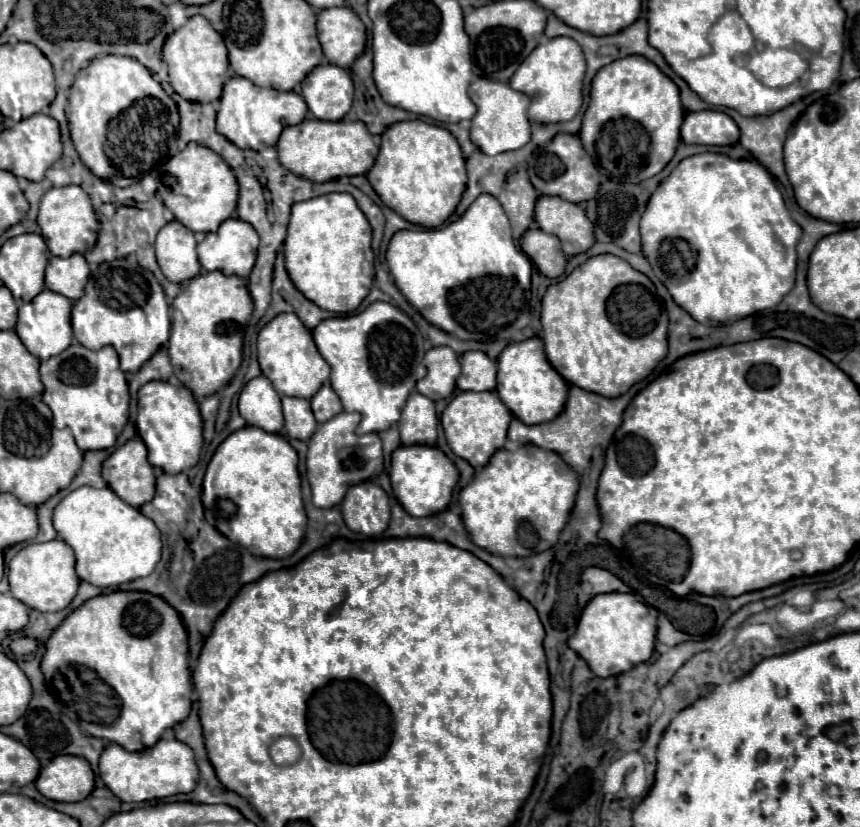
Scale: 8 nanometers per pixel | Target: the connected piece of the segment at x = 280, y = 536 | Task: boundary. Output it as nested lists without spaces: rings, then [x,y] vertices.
[[[242,427],[228,435],[208,463],[202,483],[202,503],[206,521],[256,557],[286,559],[302,543],[306,511],[300,491],[298,455],[276,433]]]

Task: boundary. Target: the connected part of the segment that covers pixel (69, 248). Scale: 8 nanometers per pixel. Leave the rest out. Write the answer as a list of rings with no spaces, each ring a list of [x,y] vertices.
[[[78,185],[52,187],[44,193],[38,209],[38,225],[52,256],[70,257],[72,253],[84,253],[94,247],[98,233],[98,217],[92,209],[90,197]]]

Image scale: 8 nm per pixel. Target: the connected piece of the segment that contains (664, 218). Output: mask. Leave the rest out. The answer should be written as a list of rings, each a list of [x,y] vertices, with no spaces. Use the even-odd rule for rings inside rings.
[[[700,153],[682,159],[652,193],[640,219],[642,255],[664,283],[674,303],[688,311],[698,323],[734,323],[758,311],[776,307],[794,287],[796,243],[800,235],[800,225],[792,221],[780,190],[764,165],[748,159],[730,159],[720,153]],[[664,239],[684,239],[690,249],[698,253],[696,267],[690,275],[672,275],[660,269],[658,249]]]

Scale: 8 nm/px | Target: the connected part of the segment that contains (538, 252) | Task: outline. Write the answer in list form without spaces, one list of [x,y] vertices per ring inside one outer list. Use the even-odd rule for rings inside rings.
[[[528,229],[520,239],[522,251],[534,261],[538,271],[550,279],[562,277],[566,257],[560,249],[560,239],[544,233],[542,229]]]

